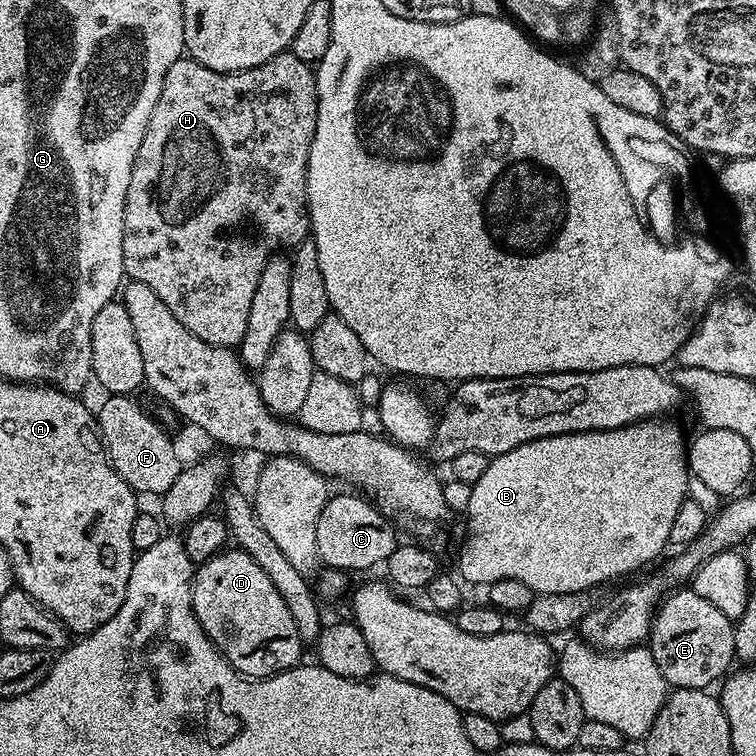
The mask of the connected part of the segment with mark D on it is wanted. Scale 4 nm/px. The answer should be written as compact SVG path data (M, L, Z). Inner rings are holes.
M225 550L199 565L192 577L192 609L216 649L242 676L277 676L301 663L298 626L286 610L282 594L274 590L274 582L266 578L250 554Z

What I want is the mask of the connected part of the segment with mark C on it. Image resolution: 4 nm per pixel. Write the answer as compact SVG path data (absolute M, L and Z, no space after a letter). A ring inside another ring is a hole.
M329 495L328 501L318 514L318 554L319 563L329 568L339 568L345 574L360 572L363 568L383 565L398 545L397 529L387 516L380 513L375 504L363 495Z

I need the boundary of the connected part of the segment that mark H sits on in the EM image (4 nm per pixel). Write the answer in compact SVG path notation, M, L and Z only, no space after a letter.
M285 50L278 53L274 58L270 58L262 66L254 66L253 68L247 68L241 72L219 72L218 70L210 70L191 58L176 60L174 66L170 66L170 70L166 70L166 82L162 86L162 94L158 94L158 103L154 105L154 114L150 114L150 122L146 126L146 134L142 138L142 146L138 146L138 154L134 158L134 170L130 170L130 186L126 190L126 206L124 207L124 237L122 238L124 274L128 280L137 280L146 286L150 286L150 290L154 290L154 294L158 294L158 298L162 298L162 302L166 302L166 306L170 306L170 314L174 314L174 318L178 318L178 322L182 322L182 326L186 326L186 330L190 330L190 334L198 334L198 338L202 338L202 342L210 342L214 346L222 346L223 348L231 349L235 349L242 342L242 338L246 334L246 318L250 318L250 302L254 299L254 289L258 286L258 278L262 275L262 266L266 266L266 262L271 260L274 254L279 253L281 249L283 249L280 247L287 242L288 227L292 224L291 218L288 217L288 207L291 206L292 199L294 199L295 196L303 197L306 192L308 155L310 154L310 146L314 138L314 130L316 129L317 114L316 73L313 65L302 62L302 58L294 58L294 54L291 50Z

